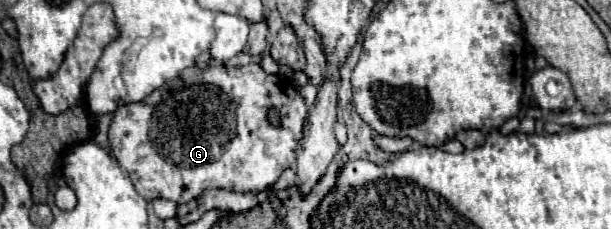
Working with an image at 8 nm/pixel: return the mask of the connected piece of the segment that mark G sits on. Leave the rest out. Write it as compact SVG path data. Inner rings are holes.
M210 65L206 69L188 67L176 79L164 83L164 87L156 89L146 101L126 103L114 111L108 139L112 155L118 163L130 173L132 183L140 197L146 201L152 199L170 199L176 205L184 205L192 199L198 199L206 189L226 189L234 193L262 193L270 185L278 181L284 169L292 167L296 161L296 145L300 135L296 135L290 127L274 127L268 123L268 111L274 107L272 97L280 97L280 83L288 83L282 75L268 75L260 69L260 65L246 67L224 67ZM230 105L236 105L236 137L232 139L232 129L228 117L232 117ZM206 117L212 121L212 129L216 133L206 133Z

